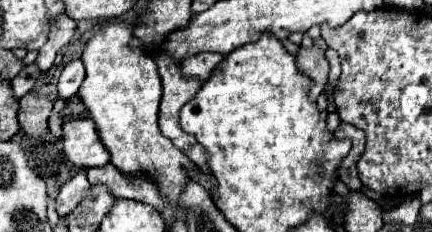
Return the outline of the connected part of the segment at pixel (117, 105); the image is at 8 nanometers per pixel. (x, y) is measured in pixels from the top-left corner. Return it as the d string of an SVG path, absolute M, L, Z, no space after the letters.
M113 19L107 23L101 23L99 29L93 33L93 37L85 43L81 61L85 65L85 81L79 87L79 97L83 101L83 105L89 111L89 117L95 121L97 133L105 145L105 149L111 155L111 163L121 169L127 171L127 175L135 175L145 171L147 175L151 175L153 179L157 179L159 189L163 191L165 199L175 201L183 189L183 183L187 183L187 169L195 167L189 157L179 151L171 139L167 139L165 135L161 135L159 127L157 127L157 111L159 111L159 101L161 101L161 79L157 75L157 65L151 59L151 55L147 55L143 49L131 47L131 39L135 37L133 29L135 29L137 21L121 21L121 19Z

